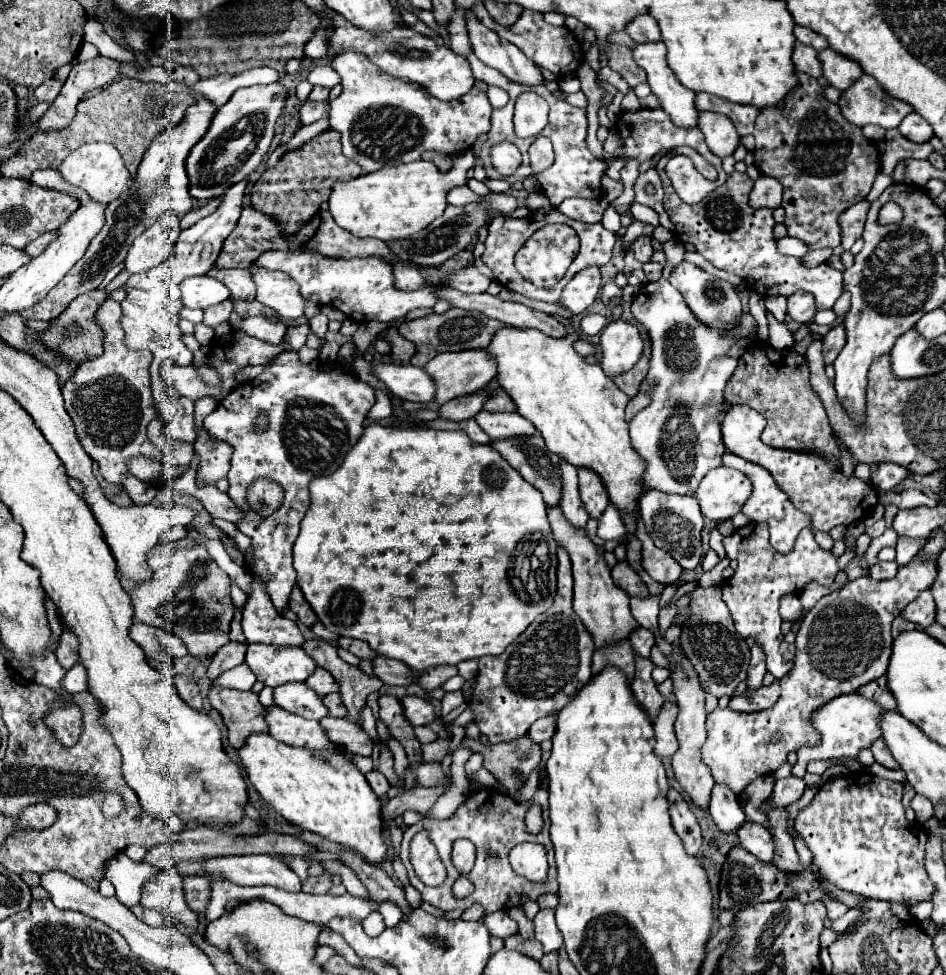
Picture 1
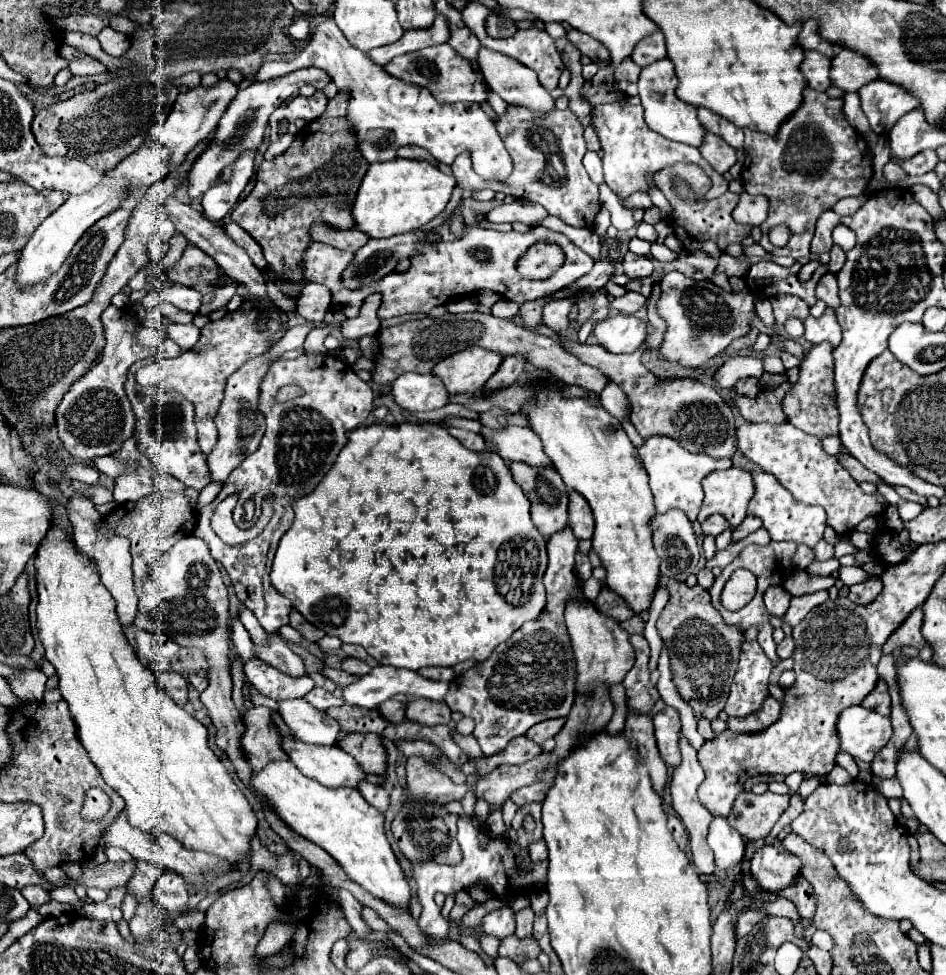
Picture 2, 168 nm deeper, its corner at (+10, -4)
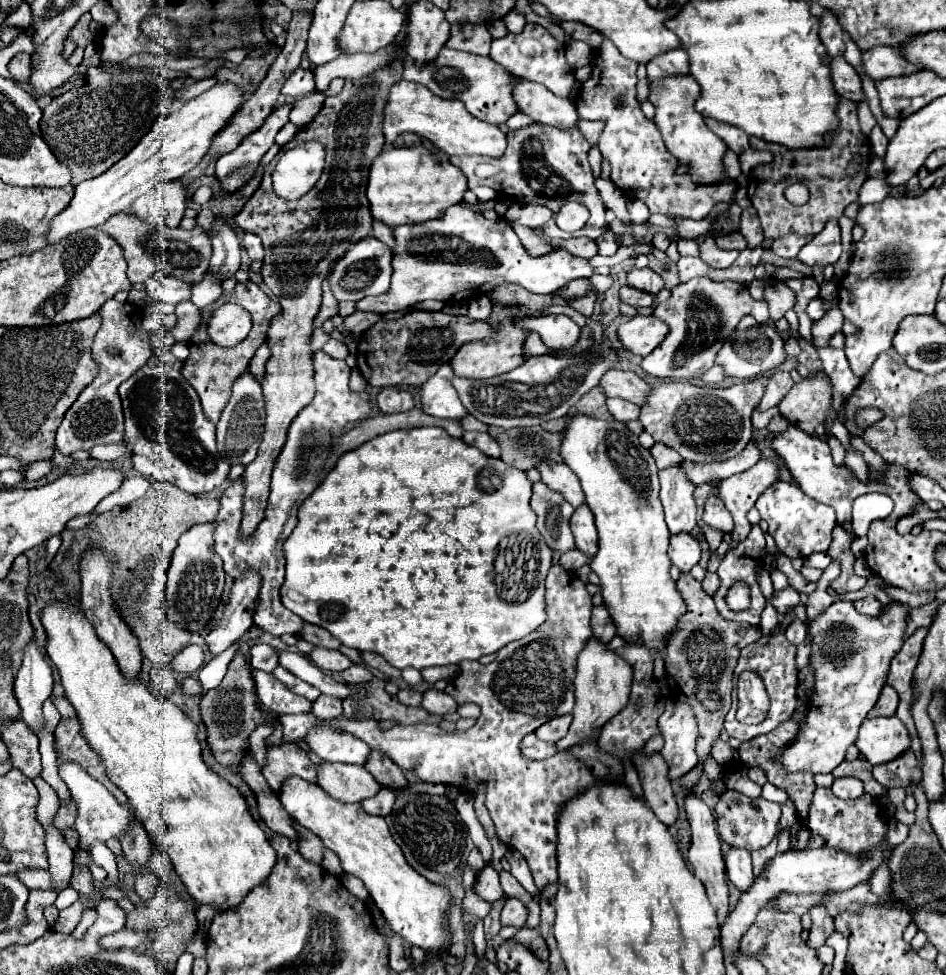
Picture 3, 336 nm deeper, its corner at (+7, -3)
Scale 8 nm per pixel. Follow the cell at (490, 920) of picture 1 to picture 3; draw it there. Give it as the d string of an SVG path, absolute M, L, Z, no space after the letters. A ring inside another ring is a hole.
M509 898L505 902L505 908L501 912L501 924L503 926L515 926L515 928L523 928L527 920L527 908L521 900L517 898Z

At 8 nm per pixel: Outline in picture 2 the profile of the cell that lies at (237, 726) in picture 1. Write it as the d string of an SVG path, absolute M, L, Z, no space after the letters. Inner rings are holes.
M252 707L242 715L244 733L240 737L240 747L252 771L260 771L274 759L288 759L280 747L280 733L270 721L268 707Z

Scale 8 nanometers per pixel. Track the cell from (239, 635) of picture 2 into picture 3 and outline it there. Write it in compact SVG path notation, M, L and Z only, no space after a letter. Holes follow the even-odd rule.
M251 646L249 648L249 662L253 670L263 670L263 672L273 672L279 664L277 660L277 650L275 648L265 648L265 646Z

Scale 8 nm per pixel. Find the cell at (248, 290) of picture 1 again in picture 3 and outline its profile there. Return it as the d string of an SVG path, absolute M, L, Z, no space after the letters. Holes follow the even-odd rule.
M119 212L97 228L109 234L113 240L117 240L119 246L123 248L123 256L127 262L127 278L133 284L145 282L155 272L163 272L183 282L197 284L207 272L207 264L211 258L211 238L207 238L207 232L203 232L203 228L199 226L195 226L193 230L185 230L181 226L177 228L155 226L153 228L145 220L137 218L133 212Z

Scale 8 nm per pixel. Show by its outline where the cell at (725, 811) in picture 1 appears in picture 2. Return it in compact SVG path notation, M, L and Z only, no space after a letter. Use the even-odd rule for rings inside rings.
M714 817L708 829L708 845L714 851L716 867L730 869L744 855L744 837L728 825L726 817Z

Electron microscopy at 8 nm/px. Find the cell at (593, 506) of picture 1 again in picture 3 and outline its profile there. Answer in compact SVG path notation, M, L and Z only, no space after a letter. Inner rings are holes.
M583 504L575 510L571 516L571 530L575 536L575 546L581 550L585 556L593 558L597 554L597 528L595 520L591 516L591 510Z

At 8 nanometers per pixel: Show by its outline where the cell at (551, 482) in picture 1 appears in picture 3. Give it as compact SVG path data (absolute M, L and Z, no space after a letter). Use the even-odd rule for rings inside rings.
M535 482L531 508L537 514L537 530L553 552L565 554L575 548L569 528L573 508L563 500L563 496L559 496L559 492L551 492L543 482Z

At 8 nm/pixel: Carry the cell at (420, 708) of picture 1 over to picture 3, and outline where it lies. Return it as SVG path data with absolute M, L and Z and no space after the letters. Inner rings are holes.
M429 688L429 690L425 690L425 694L423 694L423 708L427 710L427 712L431 712L431 714L451 714L451 712L457 712L457 708L459 708L459 704L449 696L449 694L445 694L445 692L439 692L439 690L435 690L435 688Z

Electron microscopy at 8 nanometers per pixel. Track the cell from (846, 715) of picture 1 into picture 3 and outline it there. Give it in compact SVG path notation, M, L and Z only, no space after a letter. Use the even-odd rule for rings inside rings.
M897 716L871 718L859 730L857 748L873 766L887 764L911 748L911 734Z

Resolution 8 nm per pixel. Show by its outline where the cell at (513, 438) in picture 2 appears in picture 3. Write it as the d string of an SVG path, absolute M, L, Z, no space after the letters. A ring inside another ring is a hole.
M547 462L547 464L539 464L537 468L541 472L543 482L563 494L563 498L573 506L579 508L581 504L585 504L585 496L579 484L579 478L575 478L575 474L571 472L571 468L567 464L557 464L557 462Z

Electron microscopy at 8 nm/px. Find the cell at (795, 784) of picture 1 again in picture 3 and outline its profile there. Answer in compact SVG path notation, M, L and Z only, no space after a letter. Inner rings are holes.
M725 790L715 806L715 816L717 816L717 832L725 844L729 844L731 848L745 848L753 852L765 848L775 838L781 806L775 802L767 802L765 798L747 798L735 790Z

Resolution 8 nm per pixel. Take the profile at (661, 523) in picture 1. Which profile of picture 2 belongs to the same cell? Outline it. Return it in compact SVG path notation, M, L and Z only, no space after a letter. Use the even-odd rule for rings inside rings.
M680 509L654 513L650 519L654 551L660 557L660 573L676 581L686 581L698 563L698 545L690 519Z

